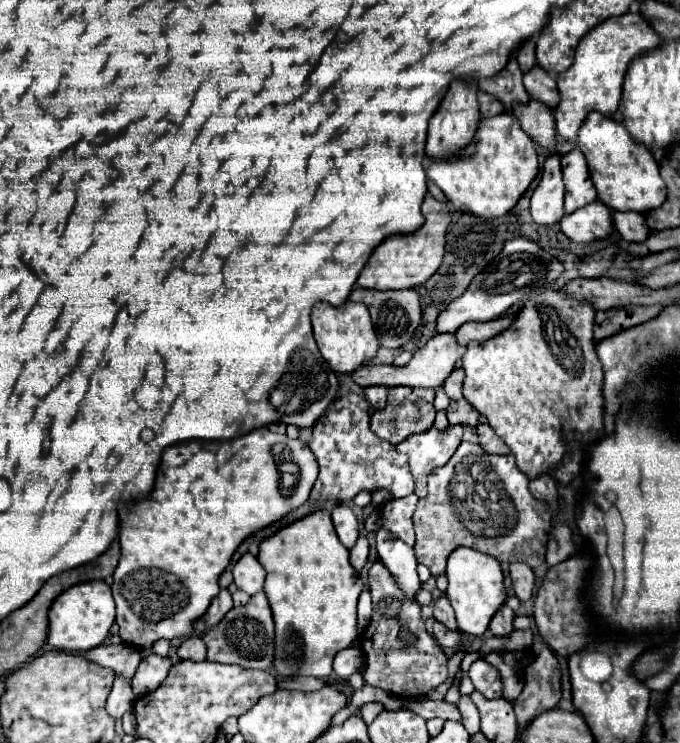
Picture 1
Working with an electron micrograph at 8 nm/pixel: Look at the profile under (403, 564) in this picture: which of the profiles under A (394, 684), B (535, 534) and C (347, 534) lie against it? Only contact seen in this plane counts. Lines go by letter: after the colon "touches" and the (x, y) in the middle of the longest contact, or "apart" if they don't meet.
A: touches (396, 581)
B: touches (415, 555)
C: apart

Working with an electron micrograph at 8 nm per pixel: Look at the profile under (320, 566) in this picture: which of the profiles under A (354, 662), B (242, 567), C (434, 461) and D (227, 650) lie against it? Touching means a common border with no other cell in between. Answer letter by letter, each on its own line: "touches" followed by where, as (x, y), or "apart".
A: touches (335, 656)
B: touches (265, 571)
C: apart
D: touches (274, 628)

